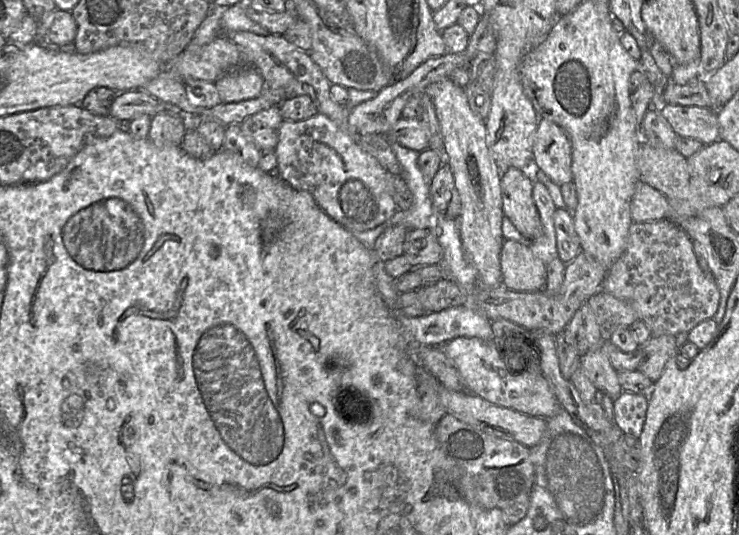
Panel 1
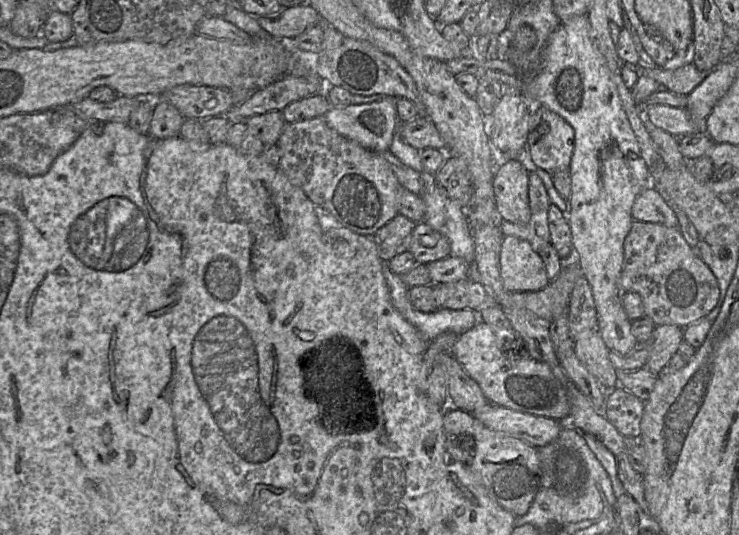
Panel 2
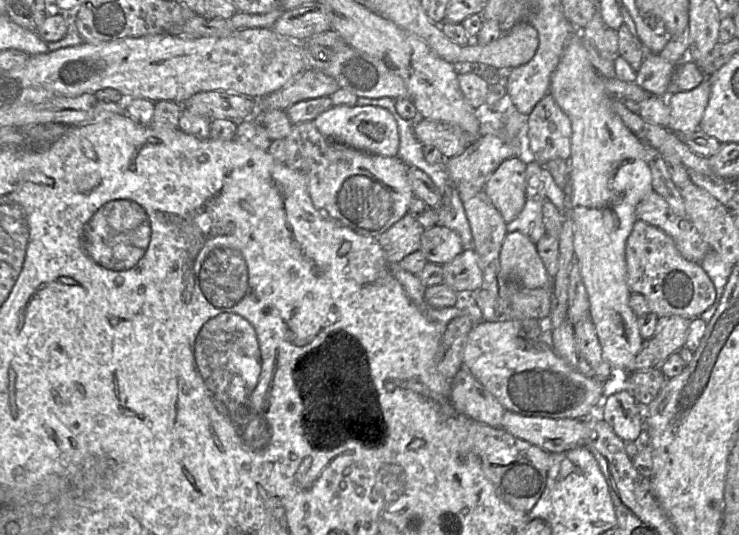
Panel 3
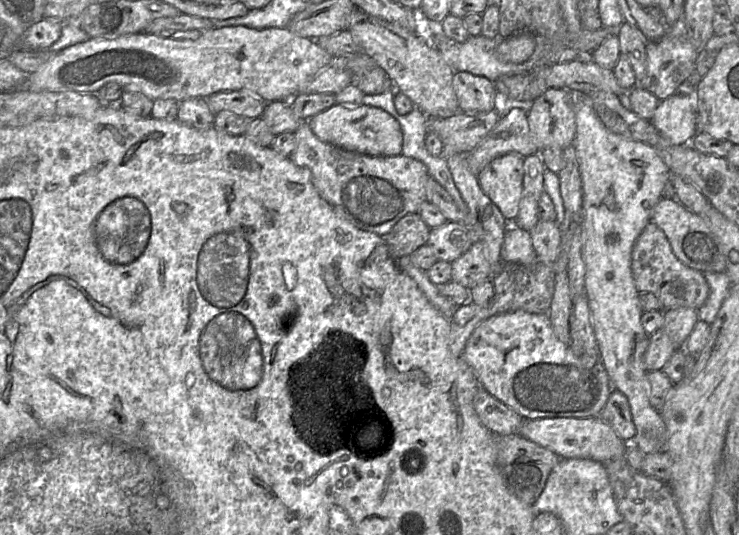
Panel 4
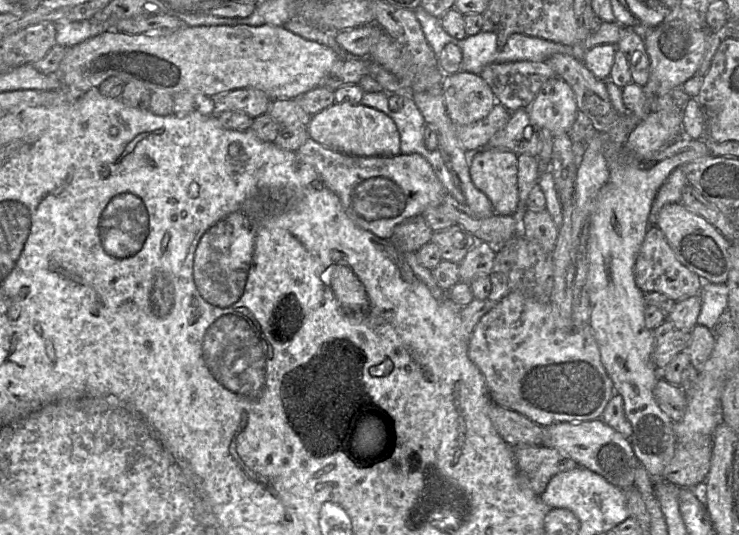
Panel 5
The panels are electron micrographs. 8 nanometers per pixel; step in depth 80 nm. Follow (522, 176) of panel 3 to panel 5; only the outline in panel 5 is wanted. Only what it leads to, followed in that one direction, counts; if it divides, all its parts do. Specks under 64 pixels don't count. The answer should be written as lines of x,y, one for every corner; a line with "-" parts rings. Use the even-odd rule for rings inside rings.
482,148
470,155
470,177
499,215
518,216
518,155
506,149

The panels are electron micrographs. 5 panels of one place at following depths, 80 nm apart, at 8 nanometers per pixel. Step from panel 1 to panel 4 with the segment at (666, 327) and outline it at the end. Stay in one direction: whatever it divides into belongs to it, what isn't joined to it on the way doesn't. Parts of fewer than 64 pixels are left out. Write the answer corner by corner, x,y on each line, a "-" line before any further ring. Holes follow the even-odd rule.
653,222
646,225
633,246
631,268
638,292
653,293
662,303
664,310
680,307
698,310
709,295
705,276
676,258
667,237

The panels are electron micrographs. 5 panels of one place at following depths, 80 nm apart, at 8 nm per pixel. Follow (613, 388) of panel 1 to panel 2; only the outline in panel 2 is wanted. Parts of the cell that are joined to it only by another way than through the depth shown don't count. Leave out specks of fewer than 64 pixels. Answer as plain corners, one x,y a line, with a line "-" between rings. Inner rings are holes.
598,330
579,333
574,339
574,350
582,365
602,386
616,388
617,369
610,360
610,350

